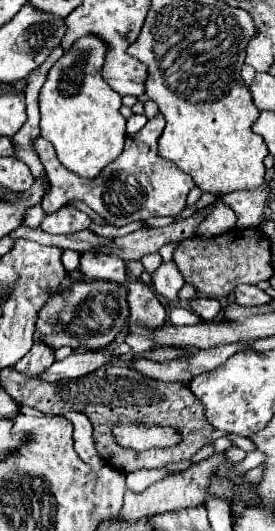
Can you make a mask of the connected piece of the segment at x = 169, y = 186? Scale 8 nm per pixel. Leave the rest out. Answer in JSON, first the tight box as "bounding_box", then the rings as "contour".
{"bounding_box":[34,113,194,227],"contour":[[[158,113],[156,117],[148,119],[148,123],[136,135],[127,135],[122,153],[110,165],[106,165],[106,169],[102,169],[102,173],[94,177],[94,181],[86,181],[70,173],[68,169],[62,169],[62,163],[58,161],[50,141],[38,137],[34,141],[34,147],[50,179],[50,193],[42,199],[44,213],[52,213],[72,201],[82,201],[100,217],[104,217],[108,225],[114,227],[128,225],[132,221],[146,221],[150,217],[178,215],[186,205],[186,195],[194,187],[194,181],[180,169],[174,169],[170,161],[162,161],[156,155],[162,129],[164,129],[164,117],[162,113]]]}

